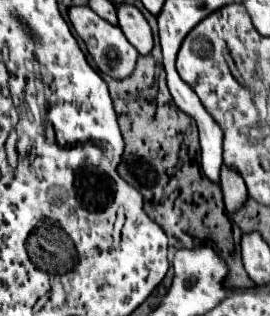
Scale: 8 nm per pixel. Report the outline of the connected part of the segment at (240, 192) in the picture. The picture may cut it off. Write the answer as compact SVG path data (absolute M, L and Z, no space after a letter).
M222 166L220 188L224 194L224 204L226 204L228 214L236 214L248 200L248 190L244 186L244 180L240 178L240 174L236 170Z

